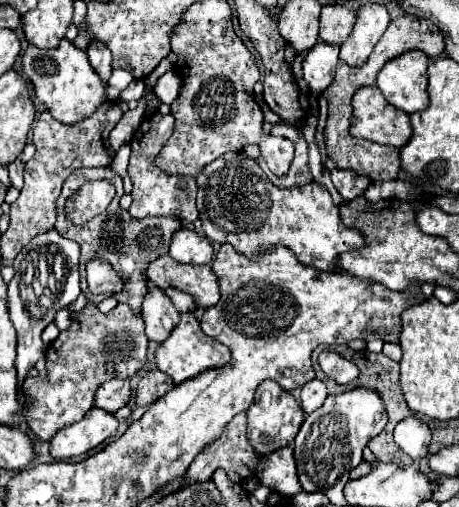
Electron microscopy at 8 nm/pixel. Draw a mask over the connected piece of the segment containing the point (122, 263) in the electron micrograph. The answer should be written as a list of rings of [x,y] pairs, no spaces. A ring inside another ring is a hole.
[[[96,167],[96,169],[76,169],[64,183],[64,189],[58,197],[56,209],[58,209],[58,221],[56,221],[56,231],[66,237],[72,239],[80,245],[80,281],[82,281],[82,291],[86,295],[90,295],[88,285],[86,285],[86,263],[90,259],[106,259],[110,261],[110,265],[114,267],[114,271],[122,277],[122,301],[128,303],[136,313],[142,307],[144,295],[150,291],[148,285],[148,277],[146,277],[146,265],[152,263],[154,259],[160,257],[160,247],[162,247],[162,255],[168,253],[170,247],[170,239],[174,235],[174,231],[178,231],[182,227],[182,221],[176,223],[178,217],[144,217],[144,219],[134,219],[130,217],[128,211],[124,211],[118,205],[118,199],[124,195],[122,189],[122,177],[110,169],[110,167]],[[94,179],[108,179],[116,185],[116,197],[112,199],[112,203],[108,205],[106,213],[102,213],[98,219],[90,219],[84,225],[74,225],[68,217],[66,217],[66,201],[68,197],[72,197],[86,181],[94,181]]]

